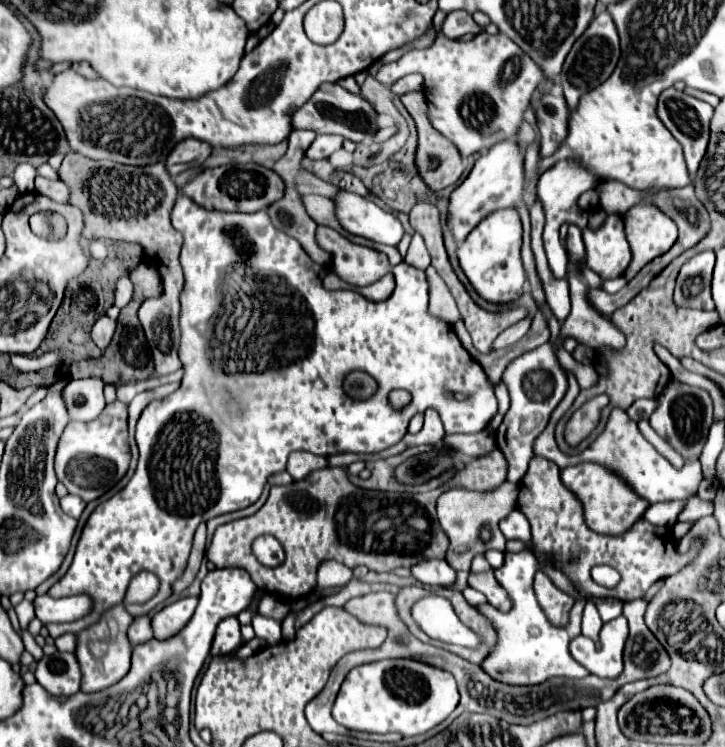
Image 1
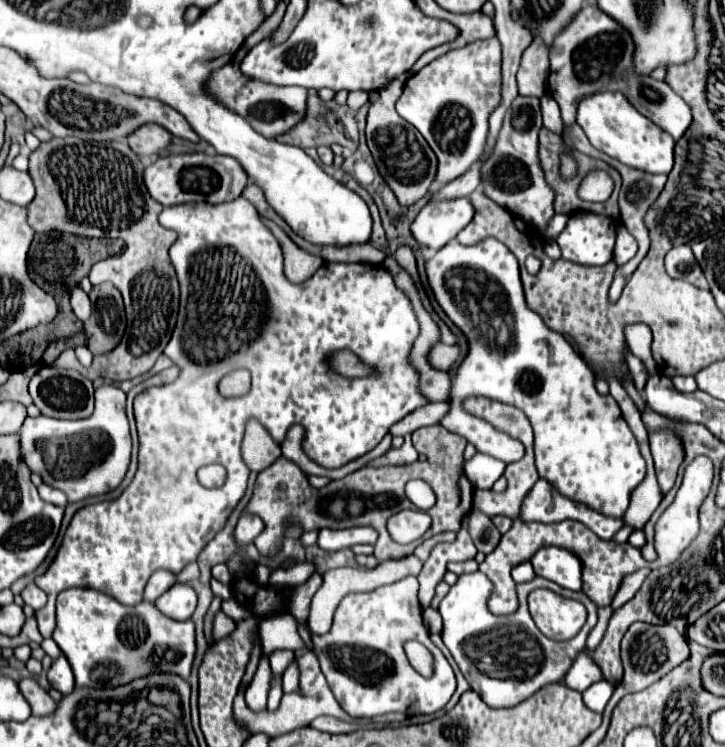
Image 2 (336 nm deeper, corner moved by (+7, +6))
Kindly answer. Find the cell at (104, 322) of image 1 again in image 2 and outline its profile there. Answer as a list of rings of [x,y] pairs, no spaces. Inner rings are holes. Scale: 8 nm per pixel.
[[[79,286],[73,288],[71,306],[73,306],[75,316],[77,316],[81,322],[85,322],[85,320],[91,316],[91,300],[89,300],[89,296],[87,296]]]

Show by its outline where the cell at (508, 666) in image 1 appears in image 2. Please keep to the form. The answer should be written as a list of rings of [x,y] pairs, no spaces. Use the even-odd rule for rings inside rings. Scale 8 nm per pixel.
[[[473,572],[459,576],[457,584],[451,586],[449,594],[439,604],[439,612],[443,616],[443,642],[453,654],[459,670],[463,672],[471,688],[491,708],[517,706],[543,686],[561,682],[577,652],[585,648],[585,638],[597,622],[597,604],[591,598],[587,598],[583,592],[569,592],[539,576],[531,582],[517,584],[517,596],[519,610],[515,614],[493,616],[491,612],[487,612],[487,576],[481,572]],[[535,588],[549,588],[565,598],[573,598],[585,604],[589,616],[583,630],[575,638],[567,642],[555,642],[539,632],[527,610],[527,596]]]

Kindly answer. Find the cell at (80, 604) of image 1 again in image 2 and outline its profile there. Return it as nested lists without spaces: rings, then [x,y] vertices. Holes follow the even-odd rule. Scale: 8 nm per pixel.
[[[29,584],[29,586],[21,592],[21,598],[23,598],[25,604],[31,606],[33,610],[41,610],[41,608],[47,604],[47,594],[45,594],[41,588],[37,588],[35,584]]]

